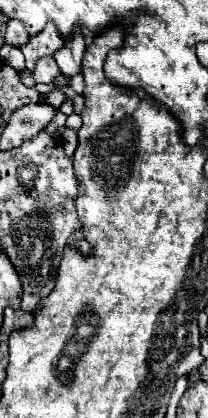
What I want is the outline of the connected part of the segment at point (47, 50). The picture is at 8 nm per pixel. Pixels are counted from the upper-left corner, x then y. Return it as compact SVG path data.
M48 23L48 27L40 35L30 37L30 41L22 47L22 53L26 59L26 69L32 71L38 59L52 57L62 47L64 47L64 41L60 39L54 23Z

